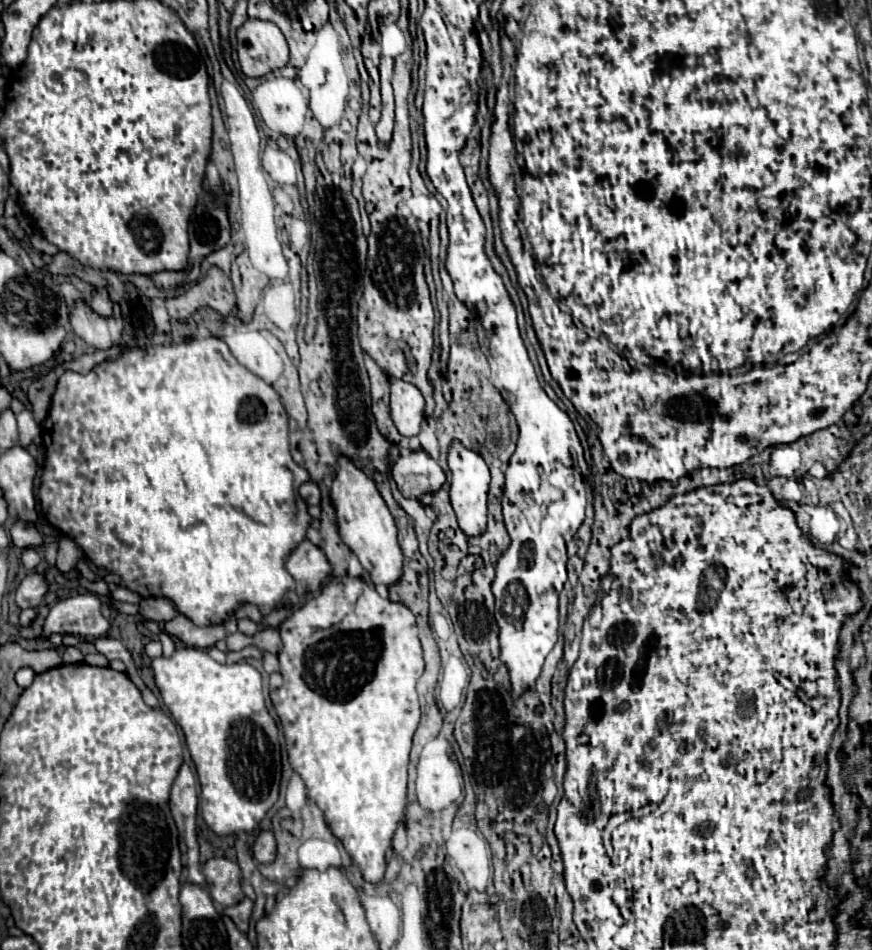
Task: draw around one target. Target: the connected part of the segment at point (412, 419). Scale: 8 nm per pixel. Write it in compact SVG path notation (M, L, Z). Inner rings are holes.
M390 379L392 419L402 435L418 435L424 421L424 405L424 397L416 385L402 379Z

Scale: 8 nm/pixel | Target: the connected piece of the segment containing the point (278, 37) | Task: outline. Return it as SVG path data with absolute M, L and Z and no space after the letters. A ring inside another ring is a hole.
M248 19L236 37L238 59L246 77L264 77L288 65L288 43L274 23Z

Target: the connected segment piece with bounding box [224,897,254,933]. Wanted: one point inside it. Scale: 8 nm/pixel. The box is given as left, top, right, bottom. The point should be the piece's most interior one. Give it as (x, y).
(240, 913)

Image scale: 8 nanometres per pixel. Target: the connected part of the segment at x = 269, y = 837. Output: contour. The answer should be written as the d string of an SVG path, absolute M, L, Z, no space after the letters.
M262 831L252 847L252 853L254 853L254 859L258 863L274 863L276 859L276 841L274 841L274 835L272 831Z

